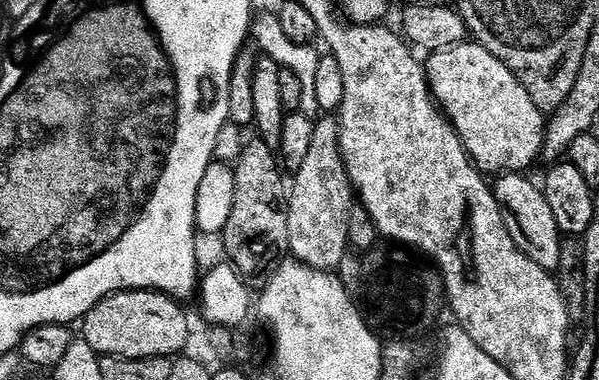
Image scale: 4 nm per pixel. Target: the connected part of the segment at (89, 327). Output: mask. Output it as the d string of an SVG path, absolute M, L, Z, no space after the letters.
M124 291L115 293L97 303L82 318L82 340L93 347L93 351L103 357L124 357L125 359L149 359L150 357L170 357L183 353L186 340L189 336L187 313L182 309L180 302L174 297L168 297L166 293L158 291Z

